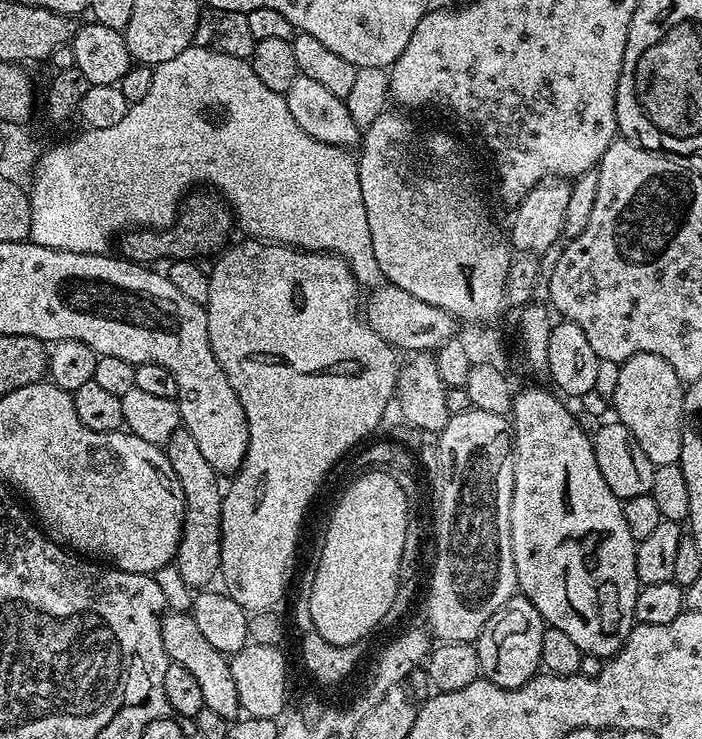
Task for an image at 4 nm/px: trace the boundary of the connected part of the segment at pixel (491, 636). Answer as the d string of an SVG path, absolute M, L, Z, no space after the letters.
M522 594L511 596L482 626L474 641L483 679L503 688L517 688L530 682L541 671L542 634L546 625L542 614Z

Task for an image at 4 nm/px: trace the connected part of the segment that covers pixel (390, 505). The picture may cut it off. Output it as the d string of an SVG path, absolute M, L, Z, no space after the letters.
M364 470L361 476L341 494L336 500L336 505L332 508L332 513L328 516L328 529L324 532L324 545L320 548L320 557L314 560L314 567L320 572L320 576L316 576L316 592L312 592L312 616L314 623L319 626L320 634L326 638L326 645L336 648L348 648L351 644L356 644L359 640L364 640L379 625L385 623L384 608L388 608L388 604L392 604L392 588L398 586L399 580L398 566L402 561L402 550L406 541L407 526L410 521L408 515L409 493L404 492L402 486L395 479L390 471L387 470Z

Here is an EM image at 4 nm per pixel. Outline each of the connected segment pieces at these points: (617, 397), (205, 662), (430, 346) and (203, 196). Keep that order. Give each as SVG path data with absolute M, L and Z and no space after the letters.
M635 352L619 365L610 405L616 411L615 419L638 438L638 446L652 464L679 464L682 454L682 426L684 425L685 385L674 374L674 366L658 354Z
M165 611L160 617L162 626L162 646L166 646L166 654L171 663L186 666L190 675L198 682L202 690L204 707L214 710L214 714L222 714L229 722L235 721L241 715L242 709L238 702L238 690L234 687L234 676L230 674L230 660L225 653L214 650L210 642L198 630L191 614L184 612Z
M389 284L380 285L367 295L364 318L384 341L399 351L408 351L408 354L435 352L457 335L458 322L448 311L415 298L414 294L407 293L401 287Z
M196 190L183 197L176 220L170 227L160 231L150 228L125 231L118 240L119 255L141 266L156 262L152 260L159 256L168 256L169 261L196 260L201 258L200 256L210 255L211 252L219 253L229 243L227 240L232 232L232 224L234 228L234 213L231 207L215 191Z

